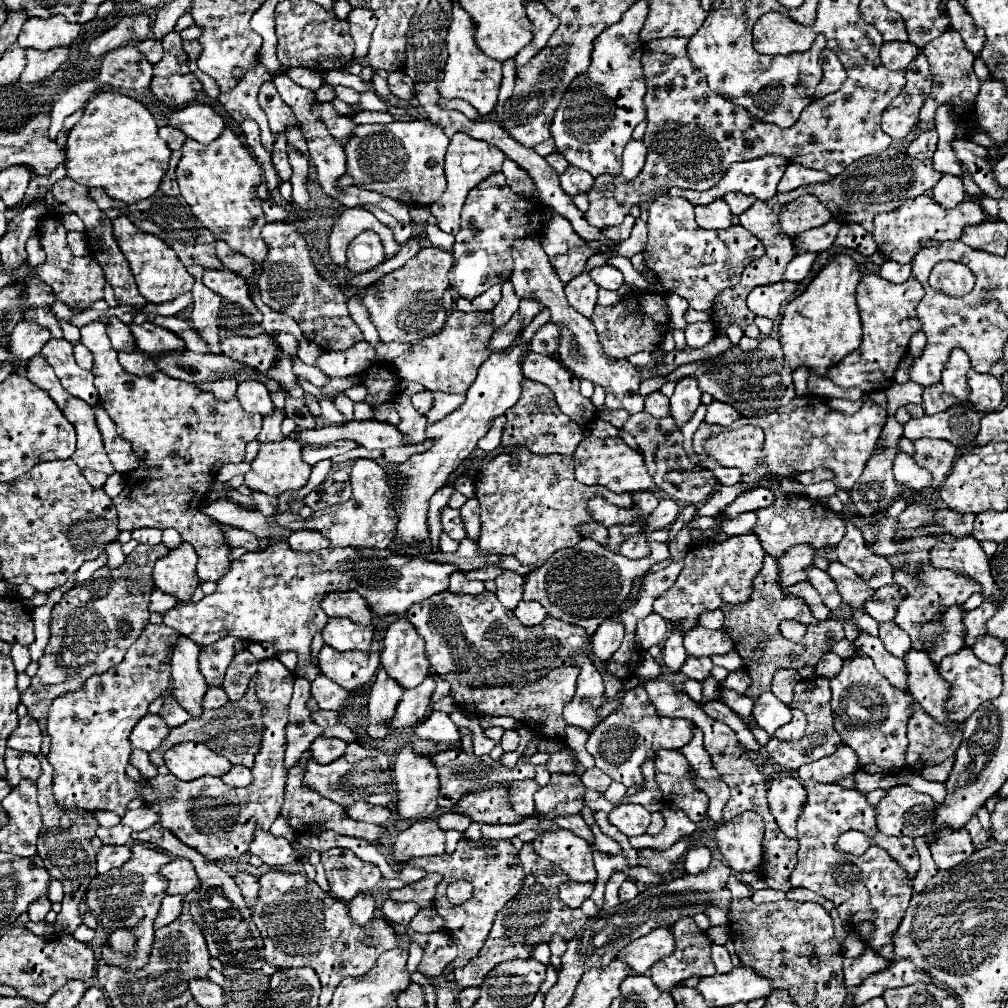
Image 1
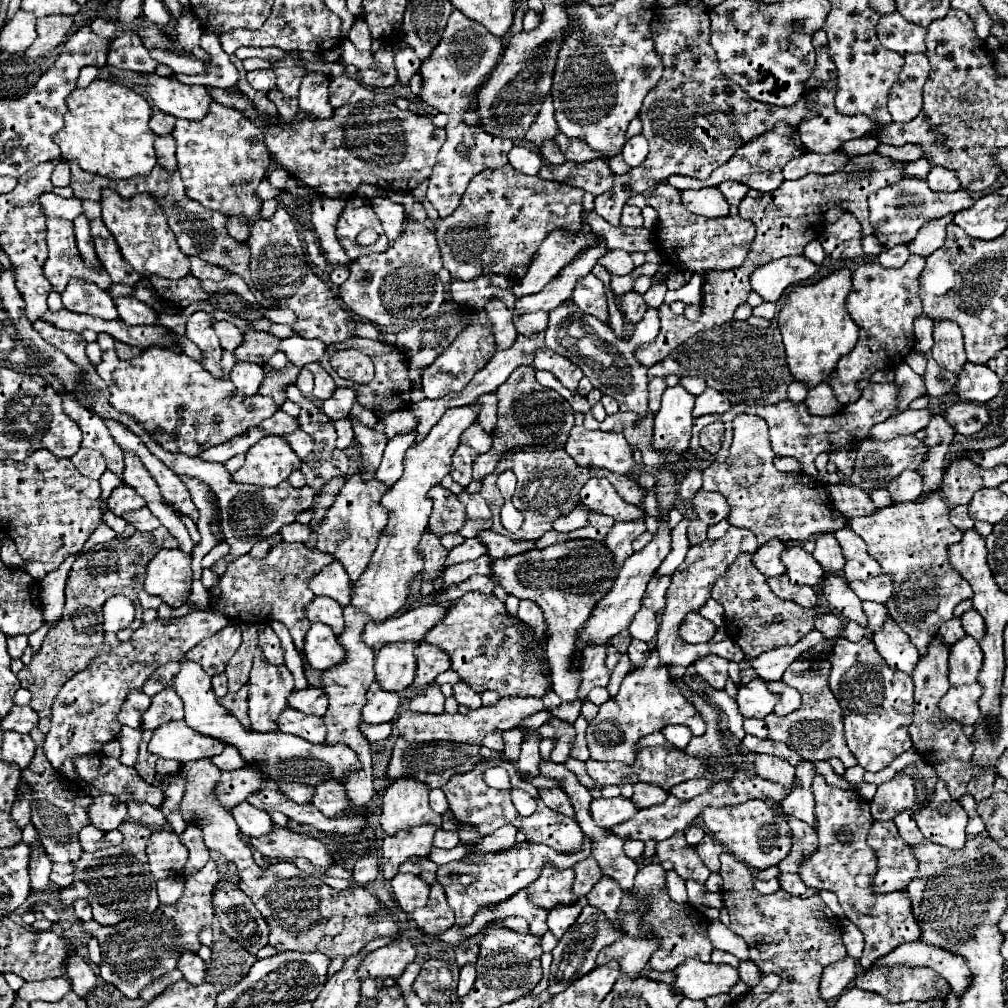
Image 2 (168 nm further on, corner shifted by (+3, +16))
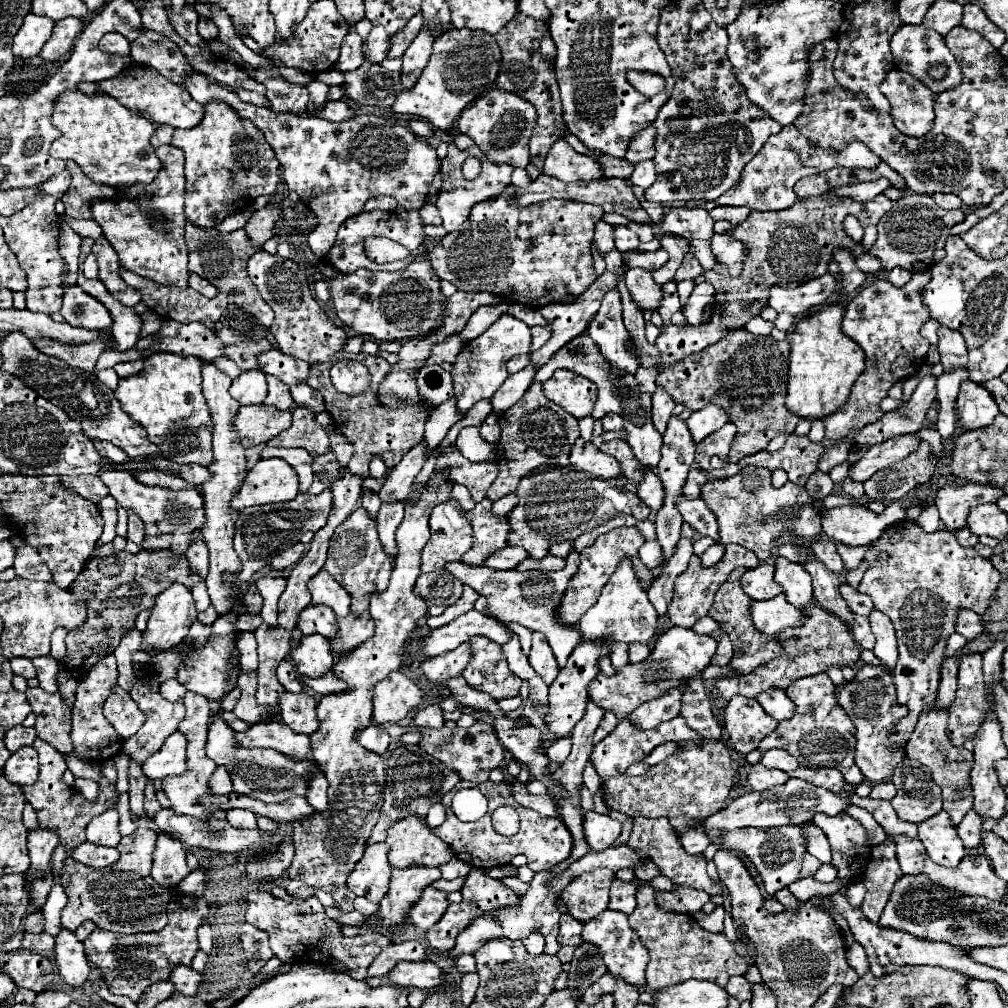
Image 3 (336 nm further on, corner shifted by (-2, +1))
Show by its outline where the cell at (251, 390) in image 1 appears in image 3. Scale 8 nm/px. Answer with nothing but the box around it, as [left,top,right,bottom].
[229,371,267,405]

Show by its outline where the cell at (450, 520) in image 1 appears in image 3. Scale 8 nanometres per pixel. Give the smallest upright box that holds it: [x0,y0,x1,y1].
[421,501,471,571]

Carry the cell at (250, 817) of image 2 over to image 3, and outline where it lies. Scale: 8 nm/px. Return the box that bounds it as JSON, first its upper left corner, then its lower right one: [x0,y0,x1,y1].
[227,809,257,829]

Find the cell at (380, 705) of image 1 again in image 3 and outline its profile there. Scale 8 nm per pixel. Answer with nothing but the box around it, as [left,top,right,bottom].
[357,721,391,755]

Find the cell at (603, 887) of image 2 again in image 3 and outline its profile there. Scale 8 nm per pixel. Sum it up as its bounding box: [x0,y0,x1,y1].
[583,909,647,987]

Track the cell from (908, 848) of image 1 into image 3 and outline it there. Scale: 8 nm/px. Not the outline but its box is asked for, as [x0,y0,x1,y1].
[861,839,903,923]

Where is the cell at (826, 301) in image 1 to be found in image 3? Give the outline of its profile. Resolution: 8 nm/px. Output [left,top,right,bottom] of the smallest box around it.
[787,303,865,419]

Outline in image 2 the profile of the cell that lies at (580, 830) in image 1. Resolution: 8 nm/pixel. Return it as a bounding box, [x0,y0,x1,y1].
[538,788,574,818]

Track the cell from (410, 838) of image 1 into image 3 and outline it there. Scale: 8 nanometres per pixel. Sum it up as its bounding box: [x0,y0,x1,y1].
[379,867,441,927]

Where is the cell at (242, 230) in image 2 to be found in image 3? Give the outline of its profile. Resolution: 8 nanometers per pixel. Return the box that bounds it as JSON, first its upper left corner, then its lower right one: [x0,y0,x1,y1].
[243,205,281,247]

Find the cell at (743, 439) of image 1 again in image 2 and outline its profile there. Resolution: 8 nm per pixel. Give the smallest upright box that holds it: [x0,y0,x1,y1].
[704,414,846,544]

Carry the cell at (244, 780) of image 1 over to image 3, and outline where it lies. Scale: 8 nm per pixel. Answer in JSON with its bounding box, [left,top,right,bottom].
[209,767,233,795]

